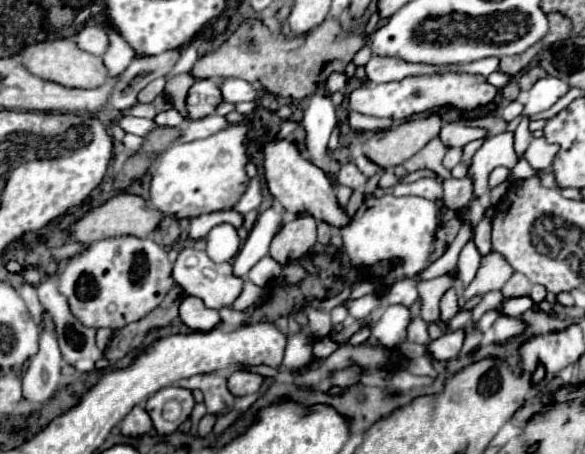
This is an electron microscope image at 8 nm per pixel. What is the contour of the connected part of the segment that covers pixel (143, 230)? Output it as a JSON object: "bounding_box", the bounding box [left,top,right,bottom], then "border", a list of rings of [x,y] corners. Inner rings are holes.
{"bounding_box":[70,193,164,243],"border":[[[120,193],[114,199],[110,199],[108,203],[104,203],[102,207],[86,213],[78,223],[74,223],[70,237],[72,237],[72,241],[86,241],[86,243],[94,243],[100,239],[112,239],[112,237],[126,237],[126,235],[144,239],[154,233],[154,229],[162,223],[162,219],[164,219],[164,213],[158,209],[146,207],[142,197],[130,195],[130,193]]]}

